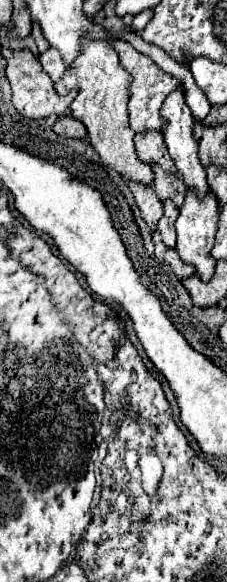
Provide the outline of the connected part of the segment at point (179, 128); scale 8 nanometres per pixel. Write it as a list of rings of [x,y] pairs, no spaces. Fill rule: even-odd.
[[[182,88],[176,90],[176,94],[170,94],[166,98],[162,114],[164,114],[164,120],[168,120],[168,126],[164,128],[164,142],[168,146],[168,152],[170,152],[172,160],[174,160],[174,164],[176,164],[178,174],[182,176],[182,182],[184,182],[184,186],[188,190],[194,190],[198,198],[204,198],[208,194],[210,186],[206,182],[206,170],[204,170],[204,166],[200,166],[200,160],[198,160],[198,142],[196,142],[196,138],[192,134],[194,118],[190,114],[190,108],[184,102],[184,90]]]

